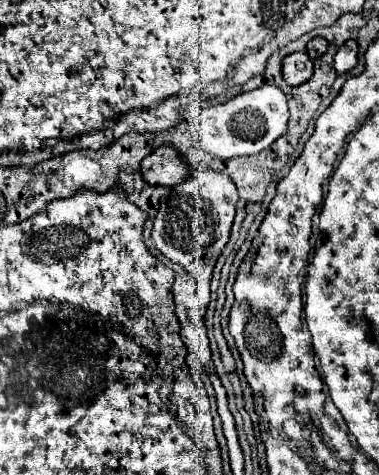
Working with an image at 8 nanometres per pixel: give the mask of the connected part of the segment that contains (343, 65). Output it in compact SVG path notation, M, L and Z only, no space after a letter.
M348 40L336 52L336 56L334 56L334 68L336 68L338 74L344 74L344 72L352 70L356 64L358 64L358 44L356 44L356 40Z

